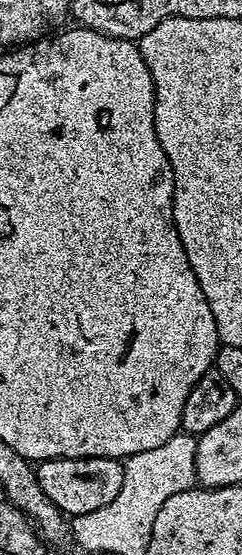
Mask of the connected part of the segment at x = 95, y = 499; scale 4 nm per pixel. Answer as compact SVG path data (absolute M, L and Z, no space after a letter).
M60 457L40 462L36 470L43 495L47 495L47 499L51 499L51 503L55 503L62 513L75 518L87 515L87 511L99 511L99 507L107 507L107 503L119 495L125 466L116 457Z

